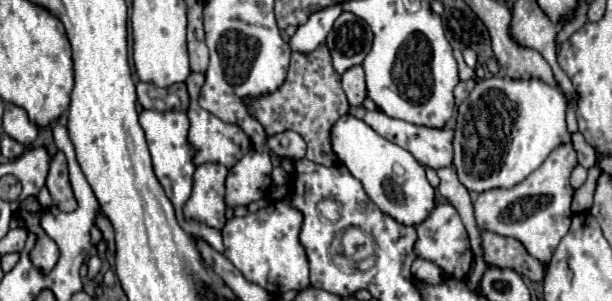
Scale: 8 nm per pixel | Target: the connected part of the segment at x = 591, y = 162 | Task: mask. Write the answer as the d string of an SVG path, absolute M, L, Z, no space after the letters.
M577 131L571 135L571 141L577 153L578 163L586 169L595 166L596 152L592 146L586 142L584 136Z

